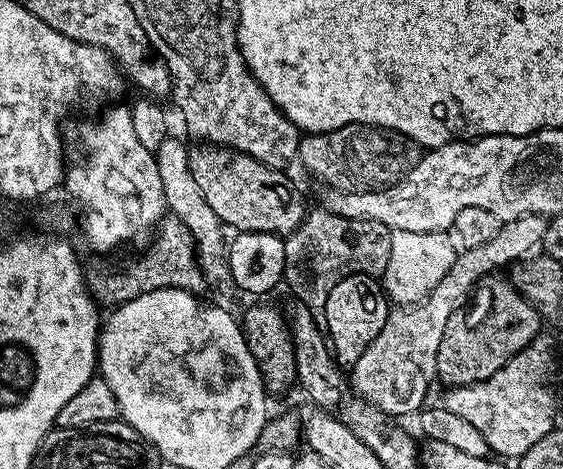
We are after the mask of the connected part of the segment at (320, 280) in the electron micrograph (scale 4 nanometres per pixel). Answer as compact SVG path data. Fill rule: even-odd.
M324 208L310 209L301 227L284 239L284 285L293 289L296 301L306 306L315 324L323 328L327 324L327 296L339 280L348 274L384 275L387 260L391 260L392 235L393 231L379 224L379 220L348 218Z

